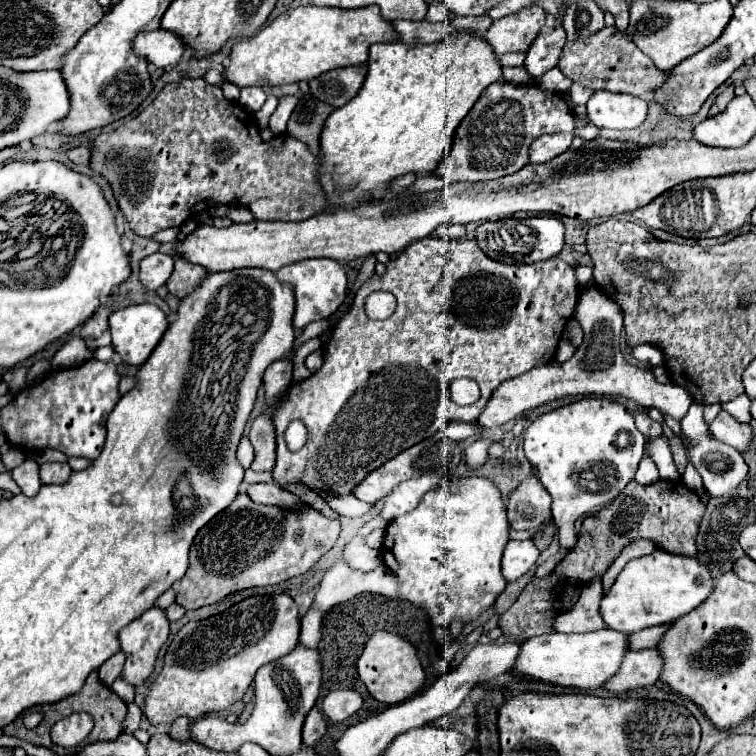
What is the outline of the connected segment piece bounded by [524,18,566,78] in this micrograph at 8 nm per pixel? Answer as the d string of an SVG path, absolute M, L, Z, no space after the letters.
M558 18L552 32L540 32L530 44L524 60L526 72L540 78L544 72L554 68L558 64L558 56L562 54L562 40L566 40L566 32L562 28L562 18Z

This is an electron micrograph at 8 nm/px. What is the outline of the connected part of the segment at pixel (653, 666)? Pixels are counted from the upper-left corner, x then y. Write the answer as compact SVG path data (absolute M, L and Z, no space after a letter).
M654 648L636 650L636 652L630 650L626 652L618 672L610 676L602 684L602 688L612 694L624 694L640 686L650 686L656 684L660 670L662 670L662 658Z

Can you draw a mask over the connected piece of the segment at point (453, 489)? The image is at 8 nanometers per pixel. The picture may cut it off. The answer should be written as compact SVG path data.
M472 476L458 482L440 482L436 488L424 494L412 512L402 514L390 522L382 544L382 560L398 578L400 598L408 600L416 608L422 608L434 626L450 628L454 618L460 618L466 626L490 606L494 606L508 584L500 574L502 552L508 542L508 528L510 524L506 518L506 506L498 488L490 480Z

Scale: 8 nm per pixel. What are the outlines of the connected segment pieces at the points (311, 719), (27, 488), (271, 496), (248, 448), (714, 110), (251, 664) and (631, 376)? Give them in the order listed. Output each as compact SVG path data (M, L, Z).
M314 706L306 720L304 720L304 726L302 726L302 742L306 746L314 746L326 732L326 722L324 722L324 716L322 712L318 710L318 706Z
M24 460L10 474L26 496L36 496L38 494L42 482L40 482L40 474L38 474L38 464L34 460Z
M252 484L246 488L248 496L258 502L258 504L278 504L284 508L292 508L296 504L300 504L300 498L294 496L288 490L282 490L278 484Z
M244 436L238 444L238 450L236 450L236 460L240 462L242 468L250 468L252 464L252 458L254 458L254 452L252 452L252 444L248 440L248 436Z
M730 84L728 88L724 88L718 96L716 96L716 100L714 100L714 104L712 104L712 108L710 108L710 116L714 116L714 114L720 114L726 106L728 106L728 102L734 98L734 86Z
M288 594L250 596L234 604L232 608L224 610L222 614L210 616L206 620L198 620L198 622L188 622L168 646L168 652L164 656L164 668L146 696L146 708L144 708L146 718L152 724L170 724L180 716L198 720L208 712L220 712L232 706L244 696L244 692L254 680L256 670L288 654L298 644L298 636L300 636L298 606Z
M598 288L584 290L580 294L574 316L580 320L584 328L584 342L580 344L576 354L564 364L558 364L554 360L552 364L544 364L526 372L526 376L516 376L514 380L502 382L502 386L498 386L492 392L484 412L480 414L482 426L498 428L528 410L534 410L546 402L552 402L570 394L626 396L636 400L644 408L648 406L656 408L658 412L670 414L672 418L682 419L686 415L688 408L694 402L687 390L676 386L674 382L660 384L654 378L650 368L630 366L622 358L619 347L620 334L622 334L622 310L618 308L618 304L614 304L614 300L604 296Z

